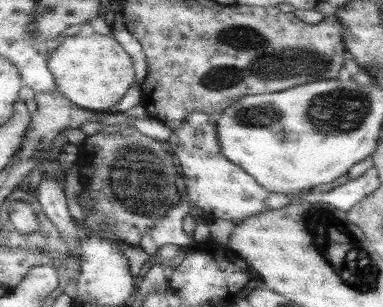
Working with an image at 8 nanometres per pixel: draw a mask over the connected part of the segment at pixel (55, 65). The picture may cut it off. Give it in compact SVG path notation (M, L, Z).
M93 32L86 36L78 33L64 37L48 55L46 67L53 77L55 91L64 99L76 107L98 113L117 105L134 81L132 60L111 34Z

